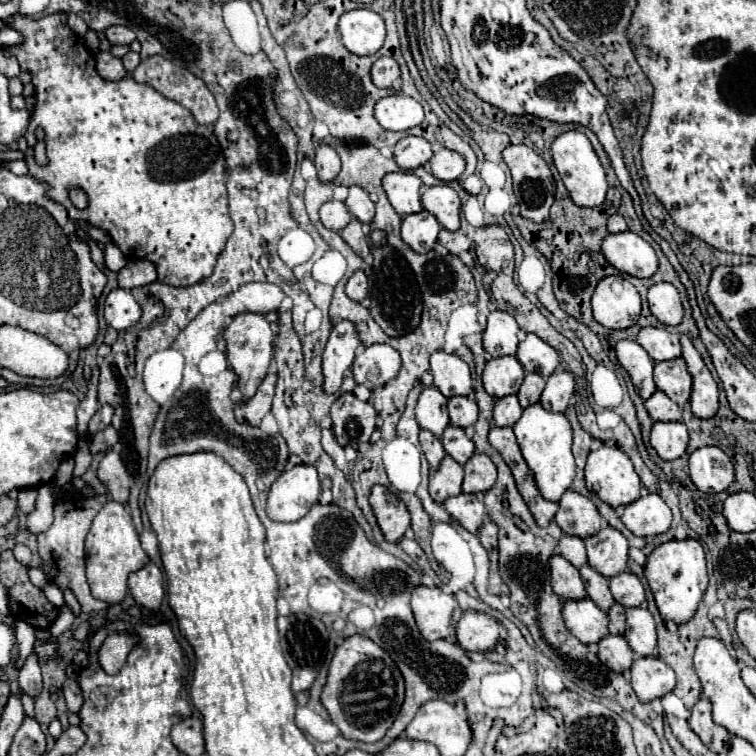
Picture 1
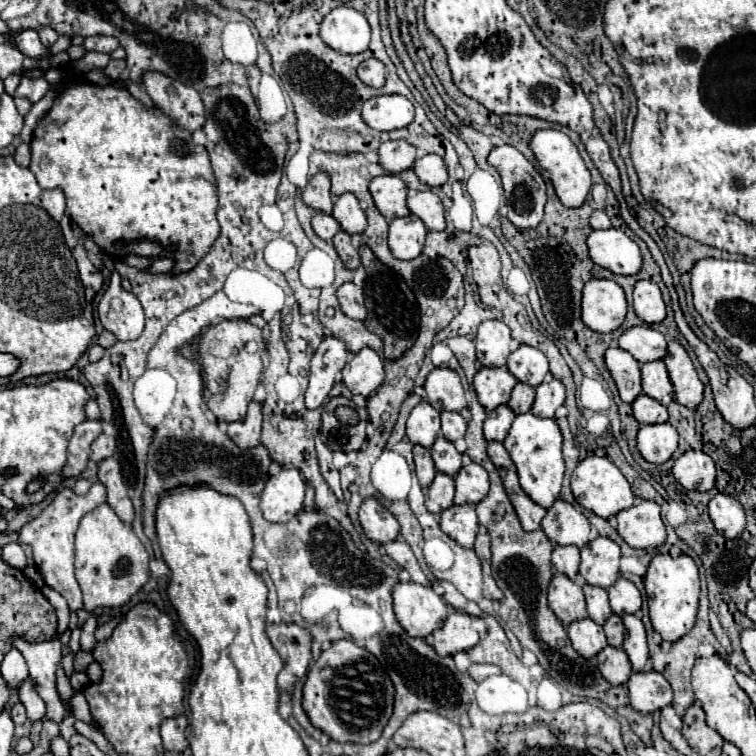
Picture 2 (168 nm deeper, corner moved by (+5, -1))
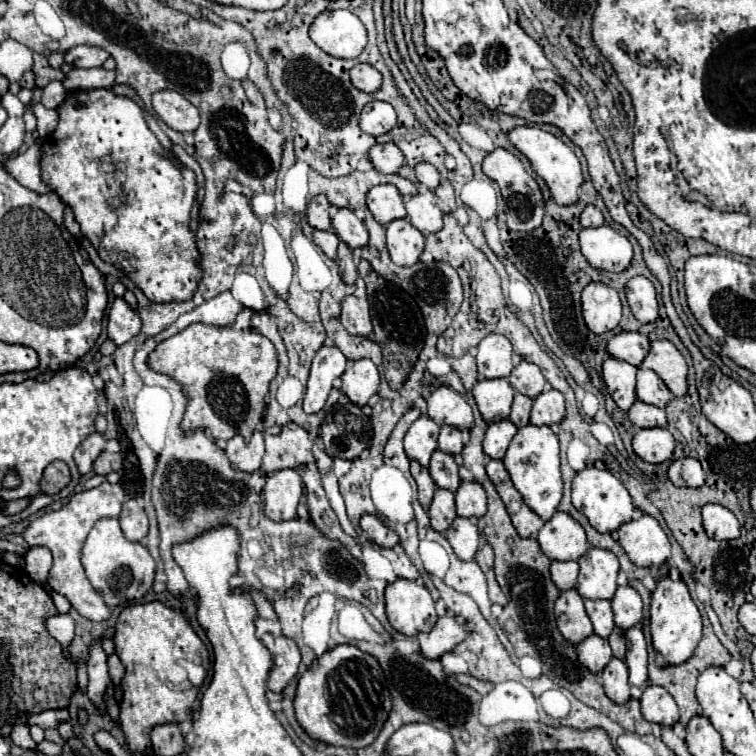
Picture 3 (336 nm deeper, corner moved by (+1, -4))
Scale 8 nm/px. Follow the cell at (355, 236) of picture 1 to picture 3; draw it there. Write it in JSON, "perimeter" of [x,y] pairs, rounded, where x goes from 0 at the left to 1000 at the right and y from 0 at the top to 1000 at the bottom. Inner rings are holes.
{"perimeter":[[[458,321],[447,324],[447,343],[444,343],[447,353],[450,353],[450,366],[452,372],[458,372],[458,377],[468,377],[474,369],[474,358],[471,358],[471,348],[466,343],[466,332]]]}

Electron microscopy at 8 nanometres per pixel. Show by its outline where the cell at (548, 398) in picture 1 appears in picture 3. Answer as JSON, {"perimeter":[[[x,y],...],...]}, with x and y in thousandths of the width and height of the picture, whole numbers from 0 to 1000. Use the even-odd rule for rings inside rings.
{"perimeter":[[[725,515],[706,528],[706,538],[701,546],[704,562],[735,562],[746,554],[746,522],[735,515]]]}

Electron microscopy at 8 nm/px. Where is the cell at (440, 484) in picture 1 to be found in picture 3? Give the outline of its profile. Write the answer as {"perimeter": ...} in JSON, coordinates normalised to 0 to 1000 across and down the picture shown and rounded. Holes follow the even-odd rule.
{"perimeter":[[[577,647],[574,663],[566,673],[569,681],[569,694],[574,702],[587,705],[598,689],[603,687],[603,671],[601,671],[601,652],[590,647]]]}

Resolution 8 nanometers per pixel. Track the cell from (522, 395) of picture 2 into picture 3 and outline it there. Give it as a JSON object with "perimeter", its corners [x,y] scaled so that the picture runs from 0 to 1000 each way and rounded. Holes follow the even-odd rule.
{"perimeter":[[[683,522],[680,525],[680,533],[677,533],[677,544],[675,544],[675,557],[683,562],[683,565],[696,565],[698,562],[698,554],[701,554],[701,544],[704,544],[704,528],[696,525],[696,522]]]}

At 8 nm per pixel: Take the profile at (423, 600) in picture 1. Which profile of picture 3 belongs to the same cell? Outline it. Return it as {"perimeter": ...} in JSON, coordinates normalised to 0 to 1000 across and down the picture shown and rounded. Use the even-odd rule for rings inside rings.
{"perimeter":[[[524,766],[508,782],[511,813],[516,827],[532,840],[569,835],[579,819],[577,798],[566,779],[542,766]]]}

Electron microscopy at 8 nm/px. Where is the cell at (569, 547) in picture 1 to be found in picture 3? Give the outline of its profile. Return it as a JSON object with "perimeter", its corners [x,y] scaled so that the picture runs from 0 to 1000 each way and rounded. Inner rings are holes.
{"perimeter":[[[730,742],[728,761],[730,761],[733,774],[741,782],[759,779],[762,766],[765,766],[765,745],[762,742]]]}

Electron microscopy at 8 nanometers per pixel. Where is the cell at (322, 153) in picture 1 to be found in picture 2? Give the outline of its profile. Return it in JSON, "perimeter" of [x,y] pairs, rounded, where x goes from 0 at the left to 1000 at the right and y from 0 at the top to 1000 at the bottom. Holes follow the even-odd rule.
{"perimeter":[[[423,225],[415,230],[407,241],[407,246],[399,251],[399,265],[413,272],[415,278],[439,280],[439,265],[437,265],[437,233]]]}

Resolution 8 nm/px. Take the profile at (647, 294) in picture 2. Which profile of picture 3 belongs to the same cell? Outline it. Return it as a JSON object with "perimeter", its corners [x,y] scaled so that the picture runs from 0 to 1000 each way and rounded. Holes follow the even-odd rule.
{"perimeter":[[[854,366],[831,369],[825,385],[828,385],[828,398],[833,403],[833,411],[847,427],[868,425],[868,419],[870,419],[868,382]]]}

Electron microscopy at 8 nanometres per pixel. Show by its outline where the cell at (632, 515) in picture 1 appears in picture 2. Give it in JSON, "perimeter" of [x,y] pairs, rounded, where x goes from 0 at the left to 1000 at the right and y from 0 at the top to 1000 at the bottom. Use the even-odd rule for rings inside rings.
{"perimeter":[[[844,661],[844,667],[815,680],[817,706],[836,725],[870,725],[881,714],[881,698],[873,683],[873,669],[860,661]]]}

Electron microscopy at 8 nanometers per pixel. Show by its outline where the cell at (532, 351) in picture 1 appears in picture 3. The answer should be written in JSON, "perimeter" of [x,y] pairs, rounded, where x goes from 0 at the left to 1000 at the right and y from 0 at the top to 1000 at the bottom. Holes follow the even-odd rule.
{"perimeter":[[[688,478],[688,483],[677,488],[672,504],[680,517],[704,528],[720,517],[720,507],[722,507],[717,491],[706,480],[698,480],[698,478]]]}

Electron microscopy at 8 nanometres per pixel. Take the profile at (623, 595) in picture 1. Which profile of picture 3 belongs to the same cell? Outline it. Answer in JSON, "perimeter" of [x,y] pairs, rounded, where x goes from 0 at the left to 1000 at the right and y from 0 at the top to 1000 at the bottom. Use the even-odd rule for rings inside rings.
{"perimeter":[[[817,776],[810,792],[810,808],[815,829],[833,832],[849,821],[849,792],[836,776]]]}

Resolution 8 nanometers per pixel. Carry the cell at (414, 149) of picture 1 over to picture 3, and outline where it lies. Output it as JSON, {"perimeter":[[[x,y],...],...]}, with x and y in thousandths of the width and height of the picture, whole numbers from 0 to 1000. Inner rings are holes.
{"perimeter":[[[521,189],[495,192],[487,202],[487,210],[500,229],[524,229],[526,221],[534,218],[534,205]]]}

